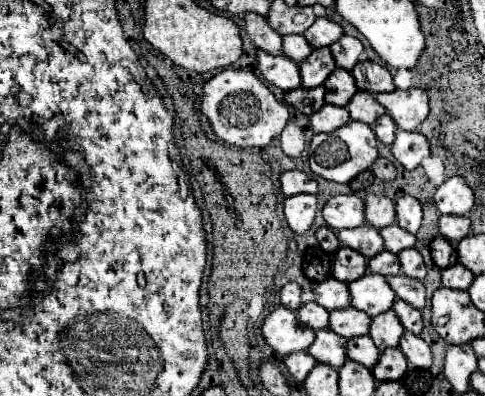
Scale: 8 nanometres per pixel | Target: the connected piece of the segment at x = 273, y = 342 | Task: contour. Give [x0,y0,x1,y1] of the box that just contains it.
[261,307,315,355]

